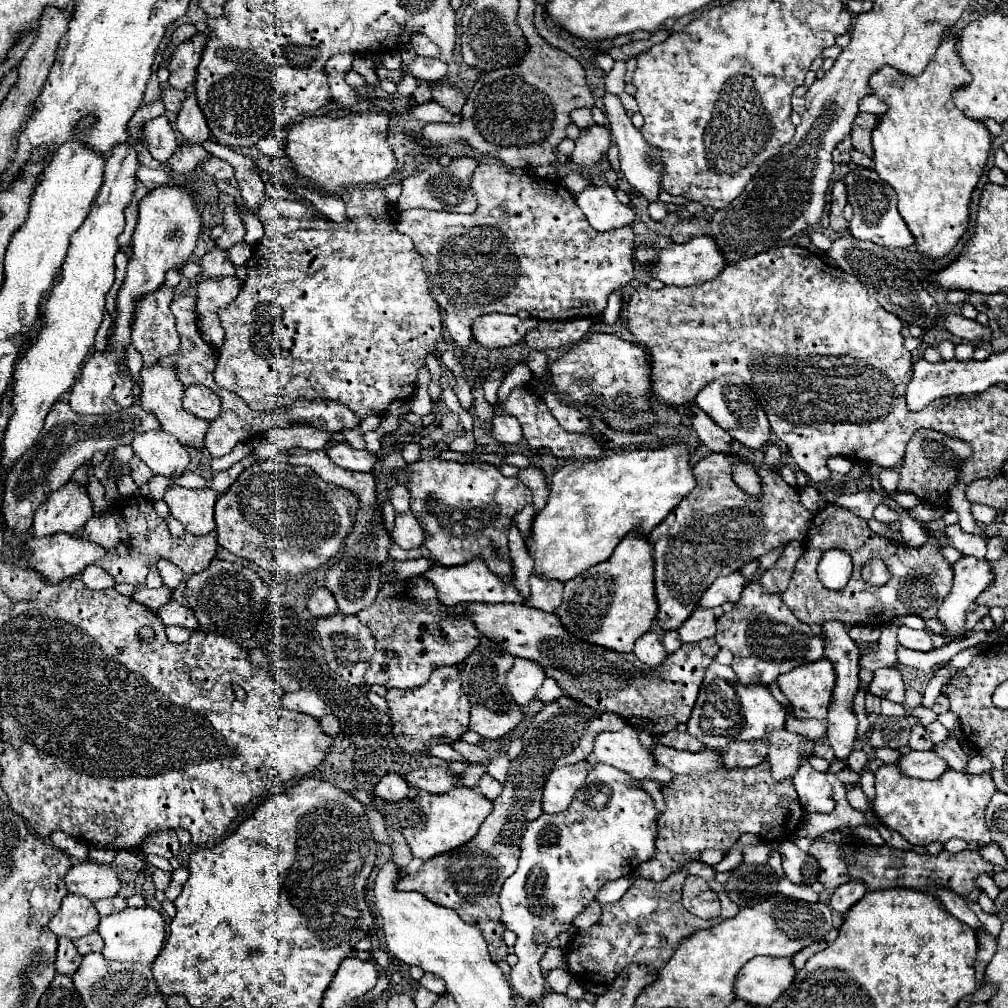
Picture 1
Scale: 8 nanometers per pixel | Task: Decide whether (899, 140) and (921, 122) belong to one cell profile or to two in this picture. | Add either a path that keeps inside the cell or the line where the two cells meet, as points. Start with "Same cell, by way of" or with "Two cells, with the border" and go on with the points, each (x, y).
Same cell, by way of (906, 126)

